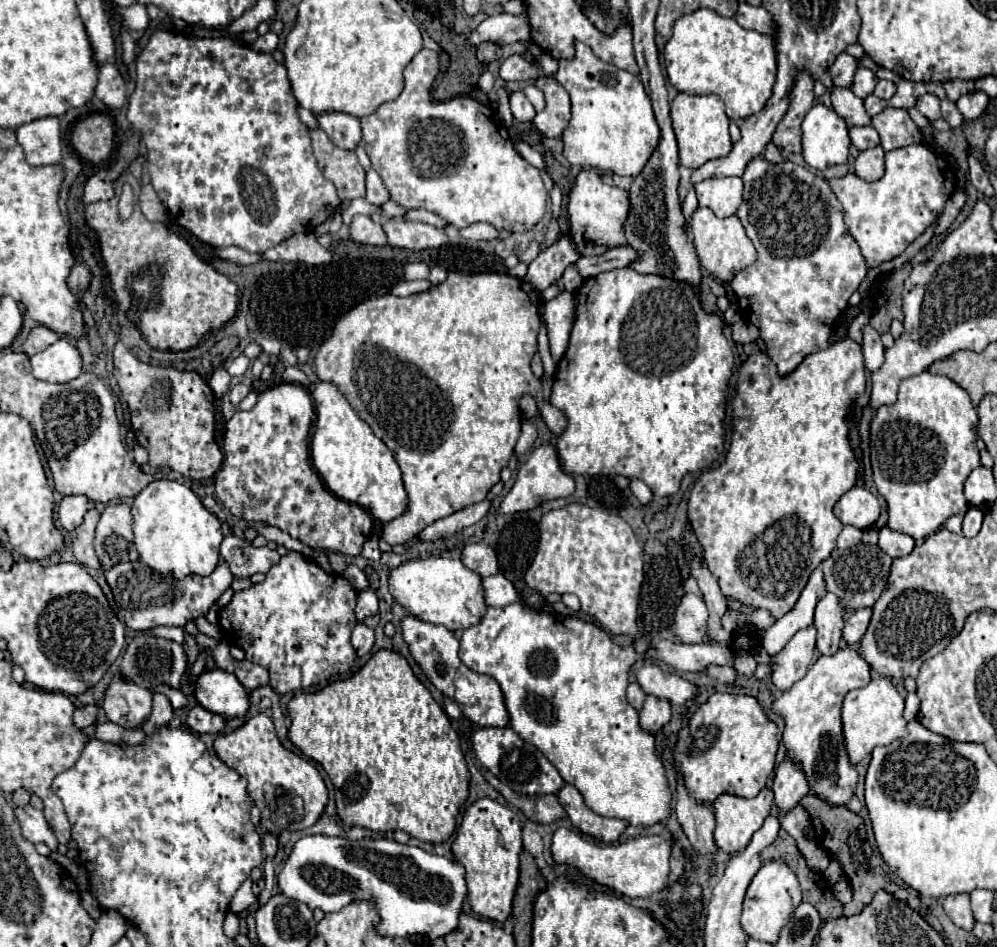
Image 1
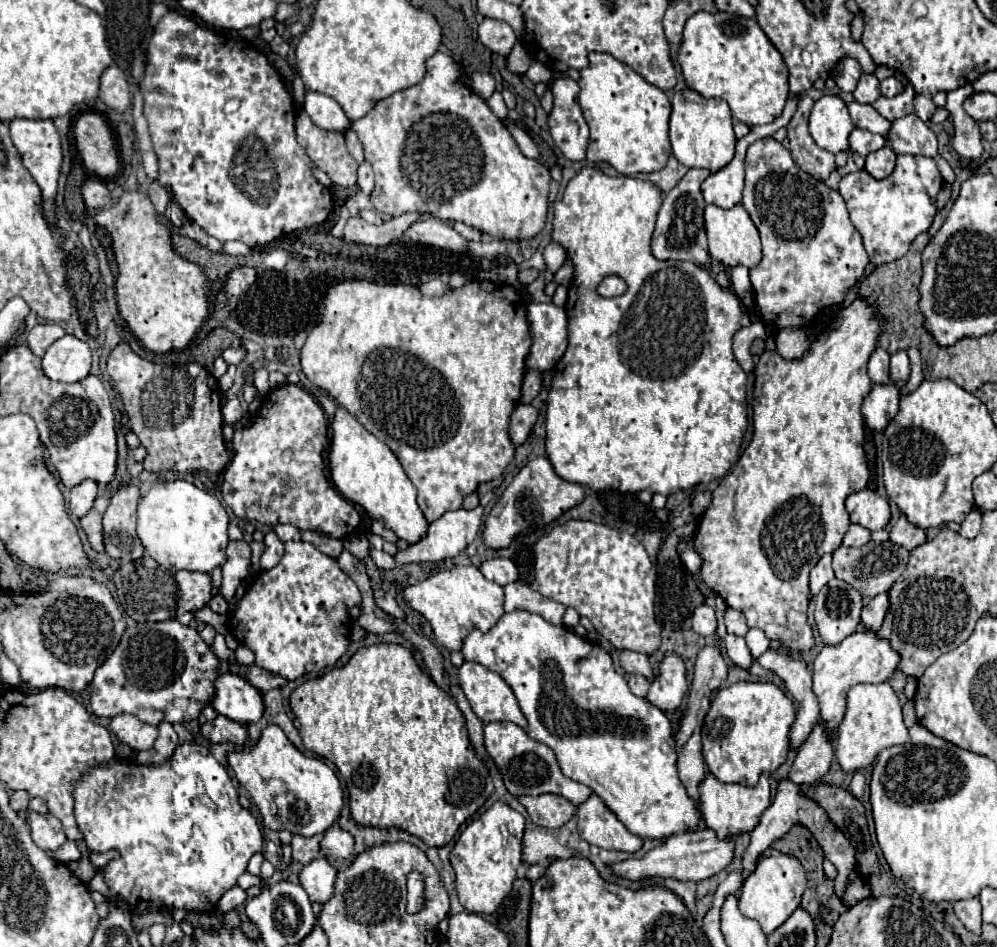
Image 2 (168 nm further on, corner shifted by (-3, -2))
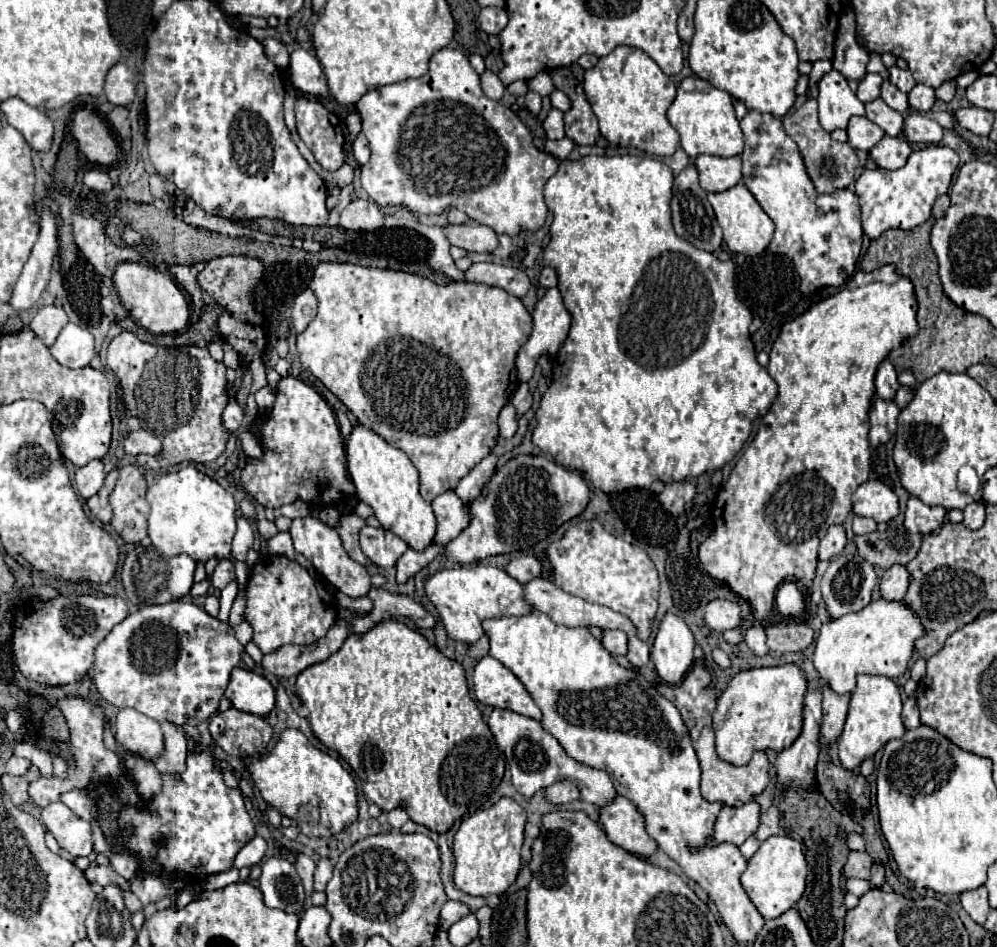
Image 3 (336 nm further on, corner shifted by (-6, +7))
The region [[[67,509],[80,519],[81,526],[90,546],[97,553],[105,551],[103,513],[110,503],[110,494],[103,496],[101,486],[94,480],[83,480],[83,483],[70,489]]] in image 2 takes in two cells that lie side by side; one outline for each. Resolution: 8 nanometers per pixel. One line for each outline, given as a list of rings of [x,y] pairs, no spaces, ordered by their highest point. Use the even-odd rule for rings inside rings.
[[[88,479],[71,488],[70,492],[67,500],[67,509],[76,518],[80,519],[93,508],[96,498],[102,492],[102,488],[94,480]]]
[[[104,493],[98,495],[93,508],[80,518],[80,523],[87,538],[89,540],[90,546],[97,553],[102,553],[105,551],[104,548],[104,527],[102,523],[103,513],[110,503],[110,494]]]

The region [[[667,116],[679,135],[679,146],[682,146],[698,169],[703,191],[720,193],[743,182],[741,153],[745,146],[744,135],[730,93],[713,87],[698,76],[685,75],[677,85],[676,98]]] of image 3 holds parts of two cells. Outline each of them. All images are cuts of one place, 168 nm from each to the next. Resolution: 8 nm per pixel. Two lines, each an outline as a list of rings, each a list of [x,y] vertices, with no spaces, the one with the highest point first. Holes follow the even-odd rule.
[[[685,75],[677,85],[677,94],[667,112],[670,125],[679,135],[679,146],[693,161],[699,155],[735,157],[744,149],[744,135],[736,118],[733,98],[727,91],[713,87],[695,75]]]
[[[702,154],[692,163],[698,169],[700,187],[707,193],[727,191],[743,182],[741,155],[724,158]]]

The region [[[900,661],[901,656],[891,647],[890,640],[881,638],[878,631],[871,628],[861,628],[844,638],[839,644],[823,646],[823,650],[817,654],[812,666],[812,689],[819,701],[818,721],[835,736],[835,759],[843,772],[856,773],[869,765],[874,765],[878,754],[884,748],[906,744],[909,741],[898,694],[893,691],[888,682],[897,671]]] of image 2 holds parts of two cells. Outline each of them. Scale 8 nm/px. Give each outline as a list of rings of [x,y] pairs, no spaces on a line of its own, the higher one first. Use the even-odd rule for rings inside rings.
[[[861,628],[839,644],[823,646],[812,666],[812,689],[819,701],[821,725],[835,736],[845,715],[849,689],[856,684],[887,682],[897,671],[900,661],[901,656],[891,647],[890,640],[881,638],[878,631],[871,628]]]
[[[889,682],[880,684],[862,683],[849,689],[846,711],[834,739],[835,759],[843,772],[856,773],[874,765],[884,748],[906,744],[908,729],[902,718],[902,706],[898,694]]]

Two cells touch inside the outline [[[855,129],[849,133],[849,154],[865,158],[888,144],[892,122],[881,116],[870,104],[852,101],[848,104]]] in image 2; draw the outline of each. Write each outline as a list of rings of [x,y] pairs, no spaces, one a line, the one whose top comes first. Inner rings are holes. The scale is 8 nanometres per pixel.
[[[852,101],[848,104],[848,111],[856,128],[862,128],[868,132],[874,132],[874,134],[881,134],[885,139],[888,139],[892,122],[881,116],[872,105]]]
[[[856,127],[849,133],[848,139],[849,154],[855,153],[863,158],[888,144],[888,139],[885,139],[881,134],[874,134],[874,132],[868,132]]]

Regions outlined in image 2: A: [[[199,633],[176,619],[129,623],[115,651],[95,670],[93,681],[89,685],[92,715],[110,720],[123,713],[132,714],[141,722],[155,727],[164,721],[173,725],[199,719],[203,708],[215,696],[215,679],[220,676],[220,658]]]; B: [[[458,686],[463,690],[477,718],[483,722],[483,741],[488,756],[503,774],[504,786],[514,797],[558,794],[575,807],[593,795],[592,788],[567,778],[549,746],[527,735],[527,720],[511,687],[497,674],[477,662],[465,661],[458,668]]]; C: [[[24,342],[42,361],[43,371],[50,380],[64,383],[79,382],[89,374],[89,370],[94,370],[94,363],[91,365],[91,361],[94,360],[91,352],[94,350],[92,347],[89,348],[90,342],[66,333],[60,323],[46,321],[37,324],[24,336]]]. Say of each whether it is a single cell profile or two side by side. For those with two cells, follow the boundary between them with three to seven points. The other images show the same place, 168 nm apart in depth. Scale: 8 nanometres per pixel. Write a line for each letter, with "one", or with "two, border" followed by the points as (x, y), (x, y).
A: one
B: two, border (484, 725), (489, 721), (495, 720), (512, 721), (525, 729)
C: two, border (65, 333), (44, 352), (41, 359)

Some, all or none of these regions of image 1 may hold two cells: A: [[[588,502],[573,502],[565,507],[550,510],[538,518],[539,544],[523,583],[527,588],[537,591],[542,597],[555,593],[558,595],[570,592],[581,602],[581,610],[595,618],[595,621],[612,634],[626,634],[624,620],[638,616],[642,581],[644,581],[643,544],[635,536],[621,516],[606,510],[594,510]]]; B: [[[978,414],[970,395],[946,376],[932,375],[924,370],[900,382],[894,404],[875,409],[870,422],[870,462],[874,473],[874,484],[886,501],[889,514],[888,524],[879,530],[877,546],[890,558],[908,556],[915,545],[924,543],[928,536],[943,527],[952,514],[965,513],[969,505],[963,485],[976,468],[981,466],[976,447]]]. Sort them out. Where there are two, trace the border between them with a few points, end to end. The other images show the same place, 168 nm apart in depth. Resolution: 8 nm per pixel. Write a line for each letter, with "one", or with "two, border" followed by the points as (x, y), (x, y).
A: one
B: two, border (887, 524), (892, 530), (906, 533), (916, 543)

